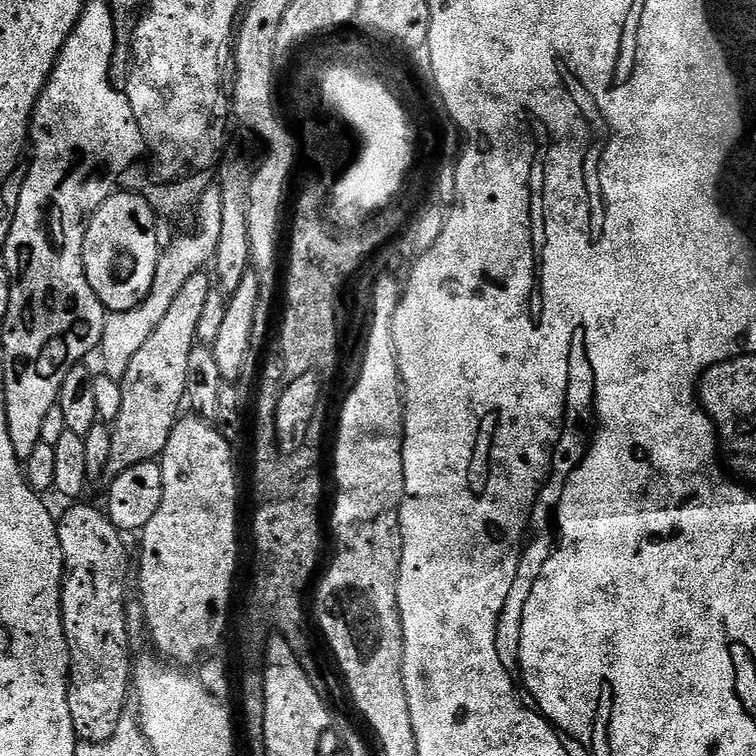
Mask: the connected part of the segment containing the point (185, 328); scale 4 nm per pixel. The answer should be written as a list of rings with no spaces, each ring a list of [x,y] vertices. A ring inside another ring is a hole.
[[[205,271],[196,272],[191,275],[189,280],[178,292],[173,303],[166,310],[166,317],[162,318],[154,333],[146,340],[145,345],[134,358],[131,359],[130,366],[127,367],[126,374],[121,380],[120,389],[122,390],[122,405],[120,412],[111,425],[111,446],[110,455],[104,467],[103,474],[100,477],[103,485],[110,485],[113,479],[124,470],[129,469],[131,465],[138,465],[144,461],[157,459],[163,455],[166,442],[169,441],[172,428],[179,415],[180,404],[185,401],[186,373],[189,366],[190,354],[197,343],[197,326],[202,315],[204,305],[210,290],[212,289],[211,277]]]

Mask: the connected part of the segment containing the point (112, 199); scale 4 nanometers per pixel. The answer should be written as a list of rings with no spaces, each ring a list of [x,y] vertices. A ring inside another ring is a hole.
[[[113,191],[92,215],[84,235],[86,278],[109,313],[134,310],[150,294],[162,243],[156,233],[158,217],[143,195]]]

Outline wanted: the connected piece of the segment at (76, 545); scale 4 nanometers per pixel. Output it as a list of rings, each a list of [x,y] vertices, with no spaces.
[[[76,502],[59,517],[56,529],[64,559],[60,617],[68,643],[68,705],[81,741],[106,742],[130,704],[133,657],[128,657],[128,616],[124,613],[124,579],[128,576],[125,537],[103,511]]]

